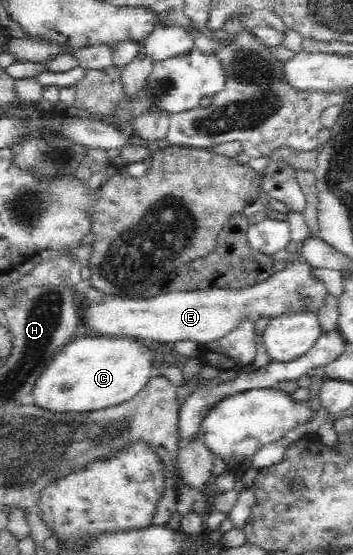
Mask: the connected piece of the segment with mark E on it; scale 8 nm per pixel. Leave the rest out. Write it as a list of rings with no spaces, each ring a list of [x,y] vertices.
[[[303,260],[289,261],[288,267],[275,273],[254,287],[242,289],[206,289],[196,293],[164,293],[156,297],[136,299],[120,294],[104,294],[96,303],[88,302],[84,311],[79,310],[84,325],[98,335],[115,338],[136,338],[153,342],[176,343],[192,340],[200,345],[222,339],[241,319],[258,317],[272,319],[281,313],[294,310],[312,310],[316,312],[321,306],[324,294],[328,292],[322,280],[317,279],[313,267]]]

